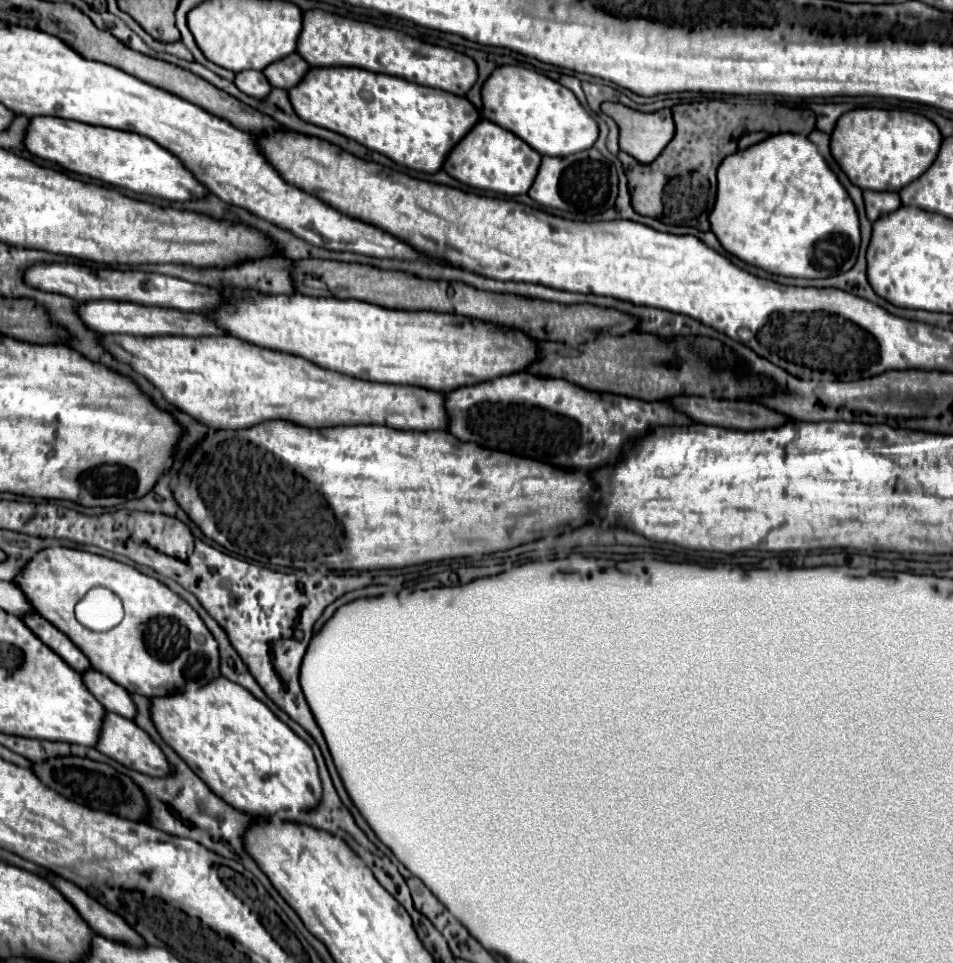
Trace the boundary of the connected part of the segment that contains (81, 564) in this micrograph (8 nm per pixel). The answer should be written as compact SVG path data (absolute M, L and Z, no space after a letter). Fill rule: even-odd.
M56 546L34 556L34 564L26 568L26 576L18 580L18 586L30 596L30 602L42 618L50 620L60 632L66 632L66 636L94 660L94 670L130 694L162 698L202 688L220 676L218 642L198 612L166 584L138 572L134 566L84 550ZM94 586L110 588L126 608L124 620L108 632L92 632L74 620L74 606ZM152 688L160 688L162 692L150 692Z

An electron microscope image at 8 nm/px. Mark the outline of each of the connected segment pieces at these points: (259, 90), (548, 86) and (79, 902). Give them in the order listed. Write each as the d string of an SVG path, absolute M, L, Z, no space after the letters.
M238 72L234 84L244 94L248 94L252 98L258 98L258 100L266 98L270 94L270 90L272 90L270 82L266 80L266 76L262 76L262 72Z
M500 66L482 86L484 116L514 132L542 156L568 156L592 148L598 140L598 124L578 98L562 84L522 66Z
M44 870L44 878L54 888L58 888L58 892L62 892L62 896L78 910L78 914L94 932L102 932L102 936L110 936L110 940L130 940L130 944L146 944L118 914L98 904L76 884L64 880L62 876L56 876L50 870Z

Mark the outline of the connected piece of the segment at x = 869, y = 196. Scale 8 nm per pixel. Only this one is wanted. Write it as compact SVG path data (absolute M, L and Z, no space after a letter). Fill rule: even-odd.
M864 192L864 202L870 222L876 222L878 218L894 212L902 204L900 196L894 192Z

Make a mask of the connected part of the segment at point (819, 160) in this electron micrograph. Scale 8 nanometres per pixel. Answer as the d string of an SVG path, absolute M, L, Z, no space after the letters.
M776 134L776 136L768 136L766 140L746 148L746 150L738 150L736 154L730 154L722 160L720 168L718 168L718 194L716 194L716 204L714 210L710 214L710 224L712 224L712 232L718 236L720 244L724 246L726 252L738 256L740 260L764 268L770 274L780 274L780 276L792 276L792 278L828 278L828 276L838 276L842 272L848 272L858 258L858 248L860 248L860 222L858 222L858 214L854 208L854 202L850 200L848 192L844 190L844 186L840 184L840 180L836 178L836 174L828 168L824 156L818 152L818 148L802 134Z

